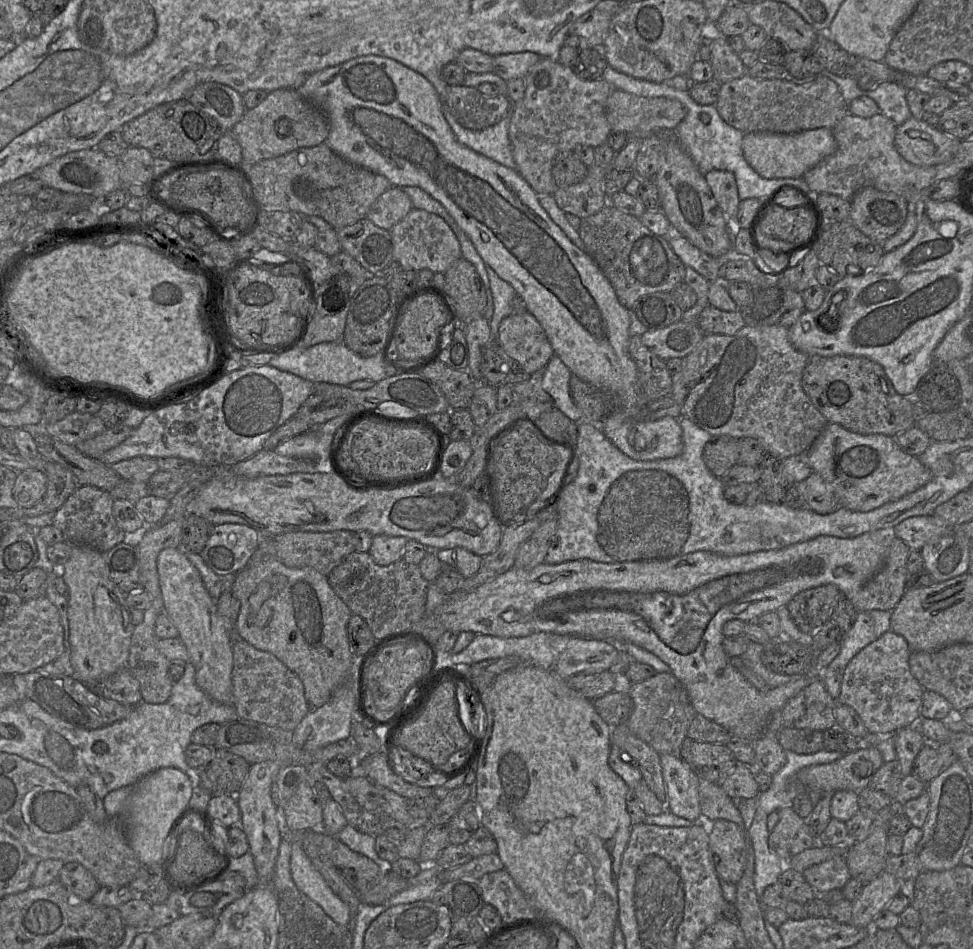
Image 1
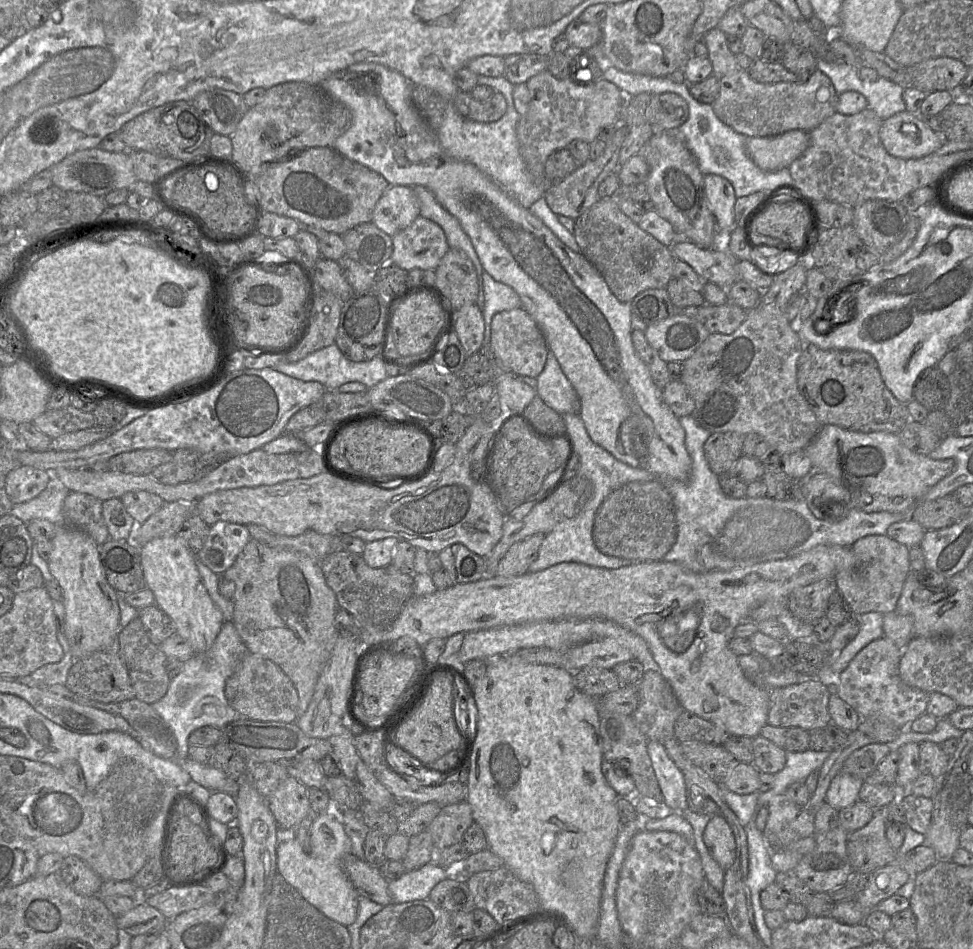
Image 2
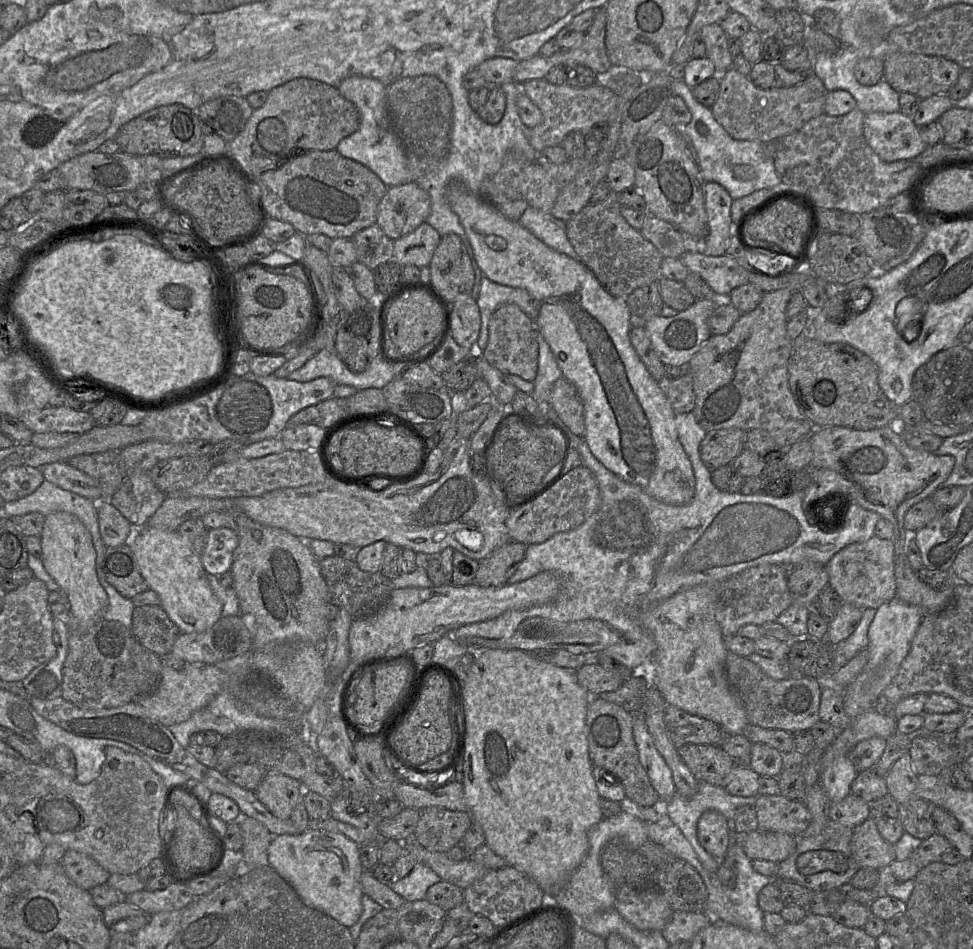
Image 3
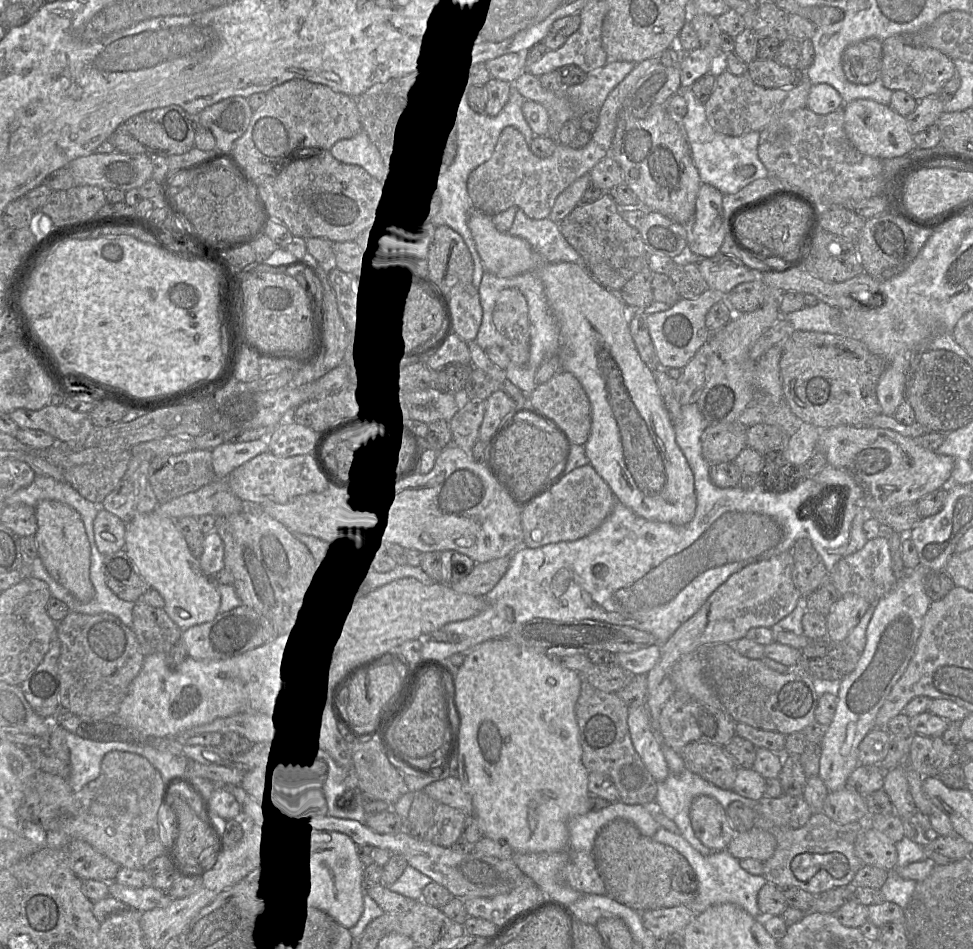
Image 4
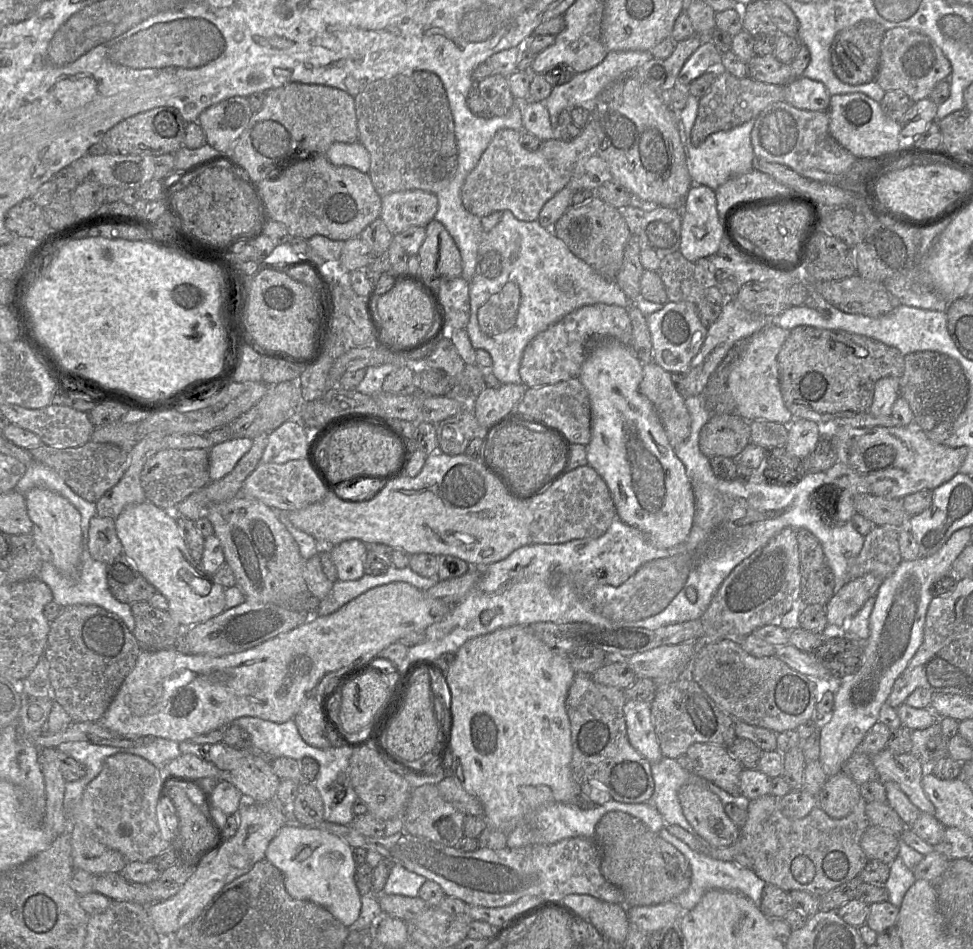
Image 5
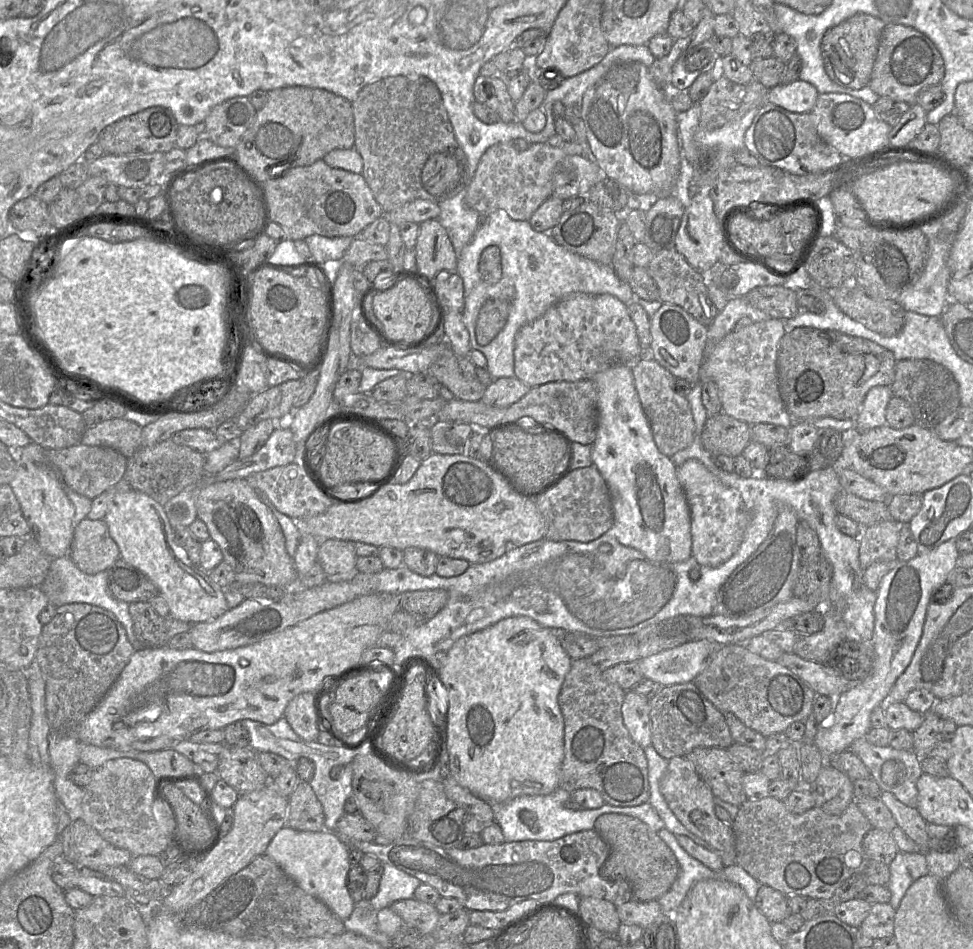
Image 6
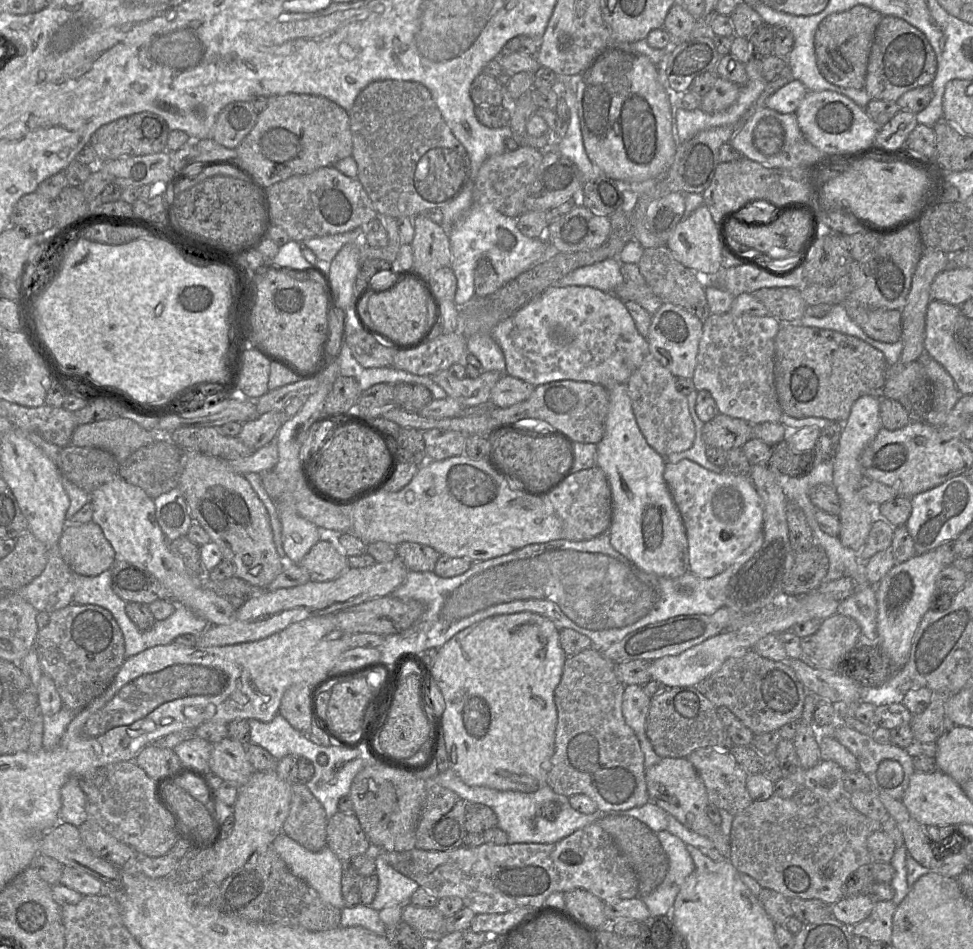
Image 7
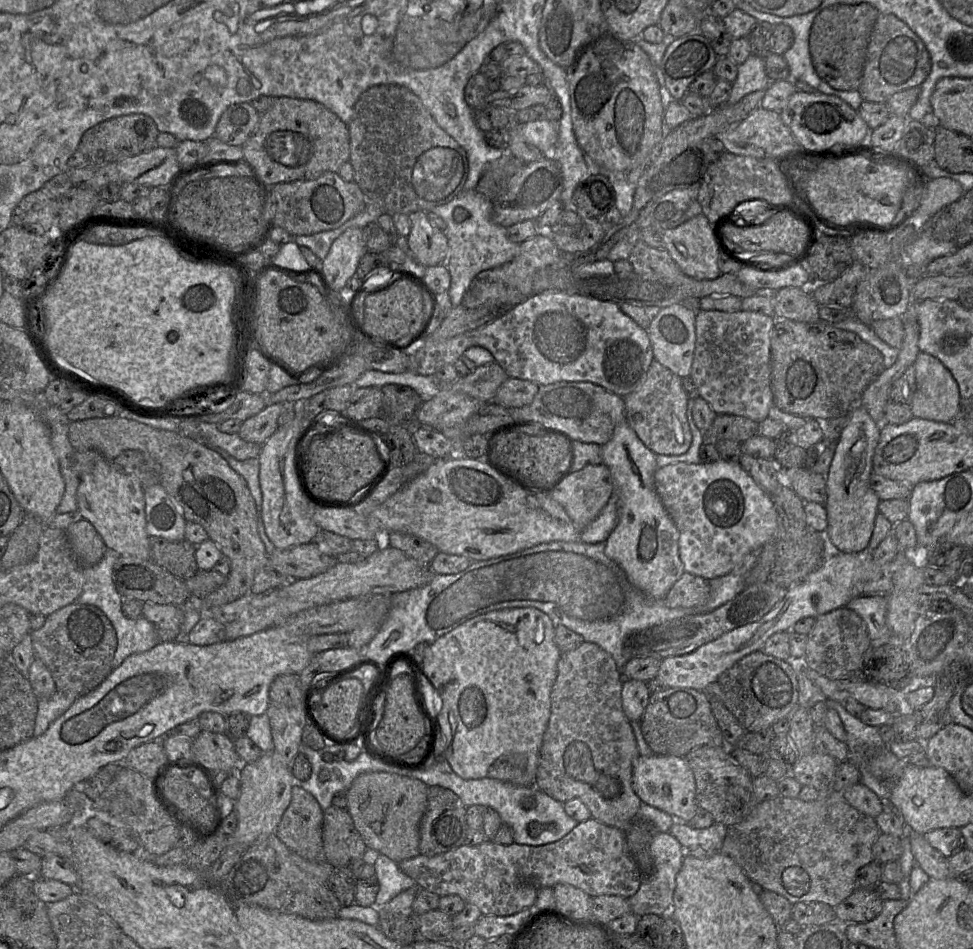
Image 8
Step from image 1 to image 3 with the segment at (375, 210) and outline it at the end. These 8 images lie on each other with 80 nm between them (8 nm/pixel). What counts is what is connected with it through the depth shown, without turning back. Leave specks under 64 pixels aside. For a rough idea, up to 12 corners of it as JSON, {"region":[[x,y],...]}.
{"region":[[389,187],[376,224],[392,240],[424,223],[427,191]]}

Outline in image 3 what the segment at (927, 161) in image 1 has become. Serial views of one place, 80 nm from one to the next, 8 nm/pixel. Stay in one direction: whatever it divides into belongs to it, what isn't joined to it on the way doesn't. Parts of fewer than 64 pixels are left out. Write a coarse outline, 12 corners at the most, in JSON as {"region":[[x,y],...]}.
{"region":[[902,112],[865,115],[864,137],[886,162],[927,145]]}

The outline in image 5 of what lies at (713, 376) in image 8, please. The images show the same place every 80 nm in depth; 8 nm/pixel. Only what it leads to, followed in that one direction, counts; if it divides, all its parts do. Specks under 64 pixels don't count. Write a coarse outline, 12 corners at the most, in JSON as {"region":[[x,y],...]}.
{"region":[[769,324],[731,348],[727,389],[747,421],[789,425]]}

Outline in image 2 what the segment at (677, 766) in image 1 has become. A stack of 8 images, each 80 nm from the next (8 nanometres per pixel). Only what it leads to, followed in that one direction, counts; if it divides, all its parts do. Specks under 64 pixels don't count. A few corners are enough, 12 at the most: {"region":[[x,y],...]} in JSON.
{"region":[[662,743],[647,750],[665,803],[687,810],[682,771]]}

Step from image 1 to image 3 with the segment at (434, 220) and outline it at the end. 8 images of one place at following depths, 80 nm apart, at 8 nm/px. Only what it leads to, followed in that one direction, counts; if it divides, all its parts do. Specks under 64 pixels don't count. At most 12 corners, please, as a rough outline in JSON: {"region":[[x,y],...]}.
{"region":[[427,222],[394,241],[399,264],[429,266],[441,235]]}

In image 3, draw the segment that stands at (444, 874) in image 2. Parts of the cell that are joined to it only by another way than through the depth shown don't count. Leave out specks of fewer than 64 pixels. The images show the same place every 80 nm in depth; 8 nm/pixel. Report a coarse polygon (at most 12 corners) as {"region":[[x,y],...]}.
{"region":[[427,865],[388,887],[407,902],[422,900],[441,878]]}

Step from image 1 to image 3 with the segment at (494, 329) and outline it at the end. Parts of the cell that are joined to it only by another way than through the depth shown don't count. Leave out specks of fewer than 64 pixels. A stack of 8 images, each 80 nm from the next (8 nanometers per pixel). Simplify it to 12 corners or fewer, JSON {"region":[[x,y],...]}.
{"region":[[482,273],[477,298],[481,318],[475,343],[487,346],[492,313],[515,304],[533,321],[536,303],[525,289],[497,284]]}

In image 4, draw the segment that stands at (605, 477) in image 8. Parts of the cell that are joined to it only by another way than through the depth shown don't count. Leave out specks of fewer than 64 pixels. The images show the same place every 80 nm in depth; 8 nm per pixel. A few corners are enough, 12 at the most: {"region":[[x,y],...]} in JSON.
{"region":[[588,463],[522,507],[523,545],[574,541],[616,498]]}

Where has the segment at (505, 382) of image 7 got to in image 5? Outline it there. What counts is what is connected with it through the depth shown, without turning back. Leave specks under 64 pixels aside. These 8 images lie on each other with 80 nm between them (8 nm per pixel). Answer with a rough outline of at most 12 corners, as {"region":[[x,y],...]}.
{"region":[[501,384],[470,401],[482,436],[514,411],[527,387]]}

